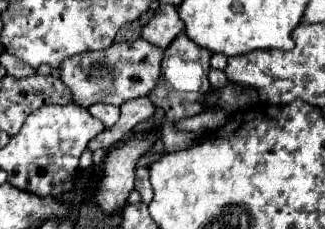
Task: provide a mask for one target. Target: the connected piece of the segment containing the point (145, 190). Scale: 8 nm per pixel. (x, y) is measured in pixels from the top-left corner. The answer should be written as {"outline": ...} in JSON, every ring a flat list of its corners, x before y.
{"outline":[[137,168,137,176,135,176,135,190,141,194,141,202,149,204,153,198,151,192,151,184,149,184,149,170,147,168]]}

